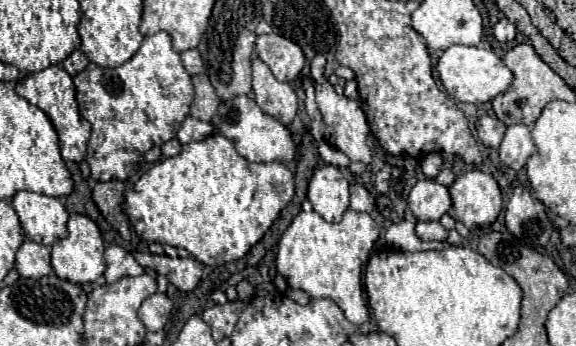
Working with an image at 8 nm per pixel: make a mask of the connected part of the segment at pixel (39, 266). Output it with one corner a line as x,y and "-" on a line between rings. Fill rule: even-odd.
24,240
16,252
16,270
24,278
42,278
50,274
50,248
32,240

